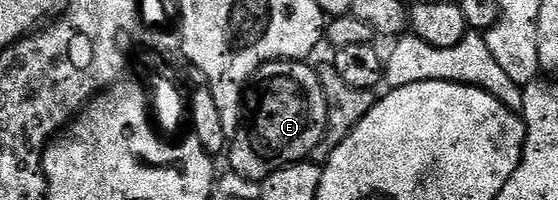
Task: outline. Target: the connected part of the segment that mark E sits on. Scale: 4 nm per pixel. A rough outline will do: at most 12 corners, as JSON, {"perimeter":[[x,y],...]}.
{"perimeter":[[305,61],[265,64],[227,151],[260,181],[312,156],[329,98]]}

